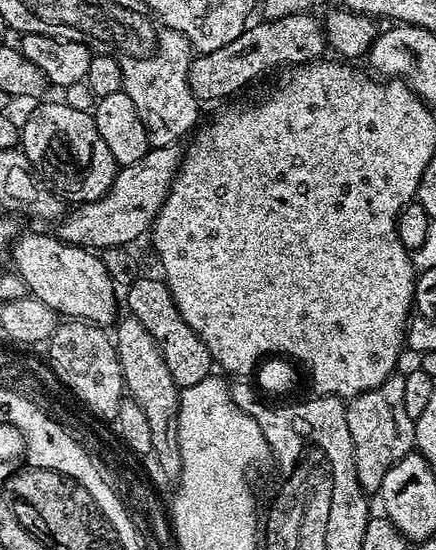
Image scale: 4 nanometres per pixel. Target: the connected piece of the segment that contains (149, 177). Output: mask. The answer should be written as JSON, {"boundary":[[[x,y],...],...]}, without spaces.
{"boundary":[[[159,146],[156,150],[155,147],[148,149],[142,162],[132,166],[119,166],[116,169],[113,184],[107,189],[105,196],[101,196],[92,202],[76,205],[74,208],[71,208],[75,210],[68,209],[63,214],[61,221],[58,223],[58,226],[60,226],[59,230],[57,230],[57,236],[61,241],[68,242],[70,246],[94,248],[99,252],[106,250],[109,246],[135,244],[131,242],[137,241],[142,234],[144,237],[151,227],[155,225],[155,218],[159,214],[164,200],[167,199],[167,193],[171,190],[171,182],[179,172],[180,161],[181,150],[178,150],[177,147]]]}

